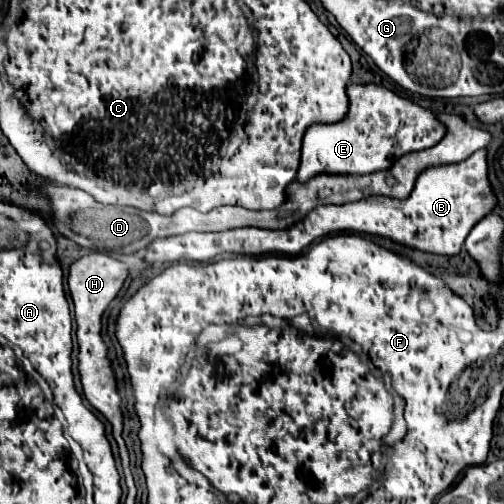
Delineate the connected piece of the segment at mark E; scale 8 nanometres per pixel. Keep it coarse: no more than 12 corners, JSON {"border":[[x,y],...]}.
{"border":[[379,85],[311,125],[297,181],[387,171],[433,147],[443,123]]}

